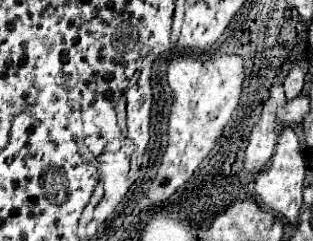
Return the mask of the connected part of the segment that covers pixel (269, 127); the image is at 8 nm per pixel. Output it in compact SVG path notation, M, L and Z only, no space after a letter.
M275 83L269 90L268 101L262 107L260 121L254 125L254 131L250 135L250 143L246 147L246 161L244 161L246 171L258 173L272 159L276 139L278 139L276 107L280 107L284 103L286 103L286 97L284 97L283 83Z

